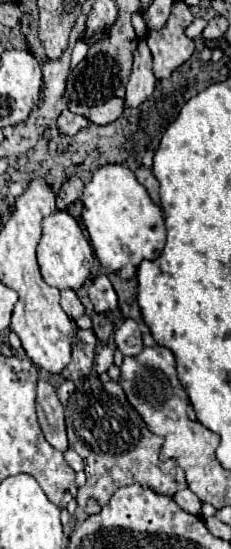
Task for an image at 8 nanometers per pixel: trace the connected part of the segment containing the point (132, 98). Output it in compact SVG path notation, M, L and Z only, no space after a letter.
M140 39L138 49L134 53L134 67L130 81L126 85L126 105L138 107L142 105L154 91L156 77L152 73L152 55L145 39Z

